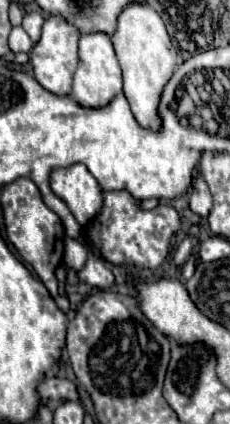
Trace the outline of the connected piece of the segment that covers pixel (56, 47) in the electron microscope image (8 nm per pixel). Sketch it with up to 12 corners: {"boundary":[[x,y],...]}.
{"boundary":[[49,16],[29,54],[35,78],[69,94],[77,68],[73,24]]}

